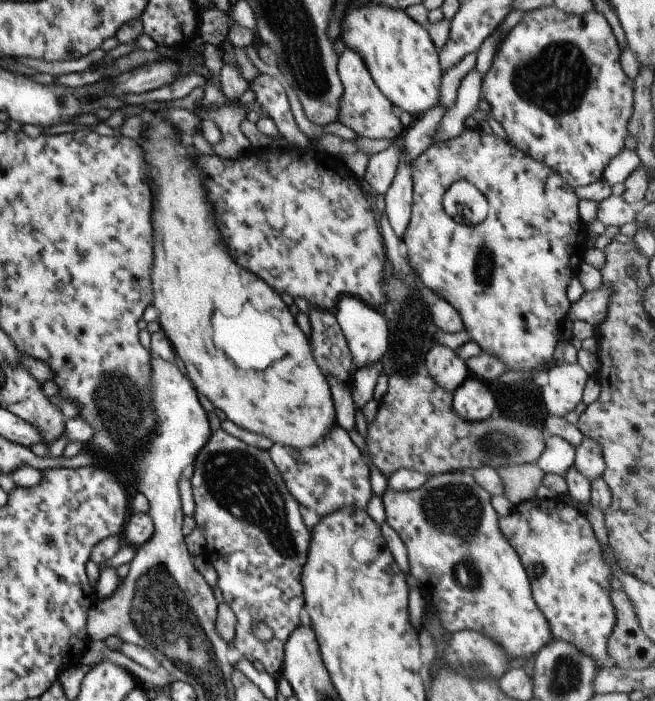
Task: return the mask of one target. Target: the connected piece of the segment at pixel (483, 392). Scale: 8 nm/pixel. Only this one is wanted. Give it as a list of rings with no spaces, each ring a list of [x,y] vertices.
[[[472,376],[453,392],[453,404],[454,412],[468,422],[486,420],[496,411],[496,402],[488,384]]]

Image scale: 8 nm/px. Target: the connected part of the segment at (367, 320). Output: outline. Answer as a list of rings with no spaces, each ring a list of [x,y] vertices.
[[[344,297],[337,306],[335,317],[358,370],[384,358],[388,350],[388,327],[382,314],[358,298]]]

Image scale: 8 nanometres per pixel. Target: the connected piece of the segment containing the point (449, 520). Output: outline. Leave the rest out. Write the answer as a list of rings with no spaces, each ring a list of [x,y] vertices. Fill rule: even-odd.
[[[459,469],[430,475],[426,484],[422,484],[417,490],[394,492],[388,485],[381,499],[386,515],[385,522],[399,534],[410,556],[410,574],[414,575],[412,568],[418,568],[416,574],[424,570],[424,576],[419,582],[422,582],[422,586],[428,586],[426,605],[434,616],[438,616],[444,629],[450,635],[462,630],[482,632],[486,638],[494,640],[510,658],[528,659],[530,656],[536,656],[538,650],[550,644],[554,637],[546,616],[534,602],[525,566],[500,530],[499,516],[492,506],[491,497],[491,494],[474,480],[472,472]],[[428,548],[438,550],[430,554],[438,554],[438,560],[442,560],[444,566],[448,566],[446,572],[442,568],[438,574],[432,572],[426,552]]]

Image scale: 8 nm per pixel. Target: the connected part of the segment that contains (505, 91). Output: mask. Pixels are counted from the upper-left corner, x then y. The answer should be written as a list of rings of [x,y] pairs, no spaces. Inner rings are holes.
[[[556,5],[546,6],[546,8],[538,8],[527,12],[522,21],[516,24],[508,33],[508,37],[504,37],[497,46],[497,50],[493,56],[491,68],[485,74],[482,81],[482,90],[484,92],[484,100],[490,105],[490,114],[498,122],[507,135],[507,141],[516,146],[524,154],[534,158],[536,162],[542,162],[544,166],[552,168],[560,178],[564,179],[570,186],[577,188],[578,186],[588,186],[592,182],[603,180],[604,169],[612,158],[618,156],[622,150],[626,149],[626,139],[629,138],[628,122],[634,110],[634,88],[633,80],[622,70],[620,66],[620,46],[612,28],[602,13],[591,10],[586,14],[573,15],[565,13]]]

